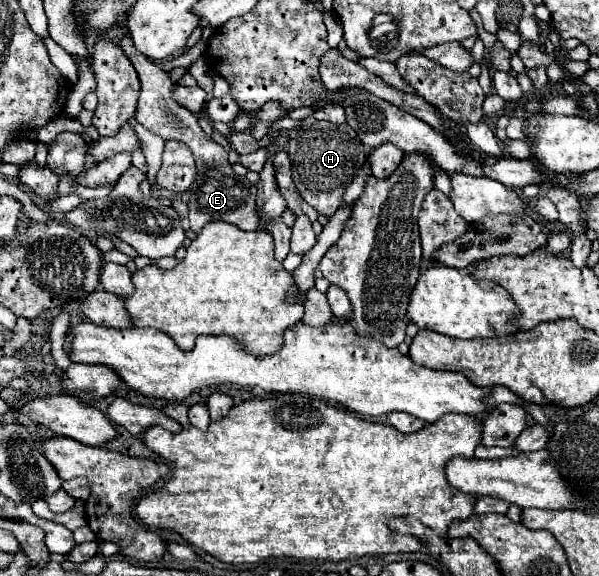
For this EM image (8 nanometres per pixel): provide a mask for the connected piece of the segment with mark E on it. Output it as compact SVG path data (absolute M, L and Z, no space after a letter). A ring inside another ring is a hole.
M123 25L121 27L123 35L121 35L121 47L125 51L125 55L131 59L133 67L139 73L139 81L141 81L141 95L139 95L139 105L137 105L137 121L141 125L145 125L149 131L153 131L155 135L163 137L163 139L175 139L185 143L197 161L197 177L195 183L191 185L193 197L189 201L189 219L191 219L191 229L195 233L199 233L209 221L227 221L237 225L239 229L245 231L253 231L253 229L267 229L273 239L275 239L275 257L277 259L285 259L289 253L289 237L291 237L291 229L283 223L283 219L273 219L263 223L263 215L255 203L257 197L257 187L249 187L247 179L241 179L233 173L229 161L227 161L227 151L215 143L211 137L207 137L203 133L203 129L199 127L197 117L185 109L183 105L179 105L173 99L173 91L177 87L177 83L171 81L169 71L165 71L161 65L153 63L151 59L147 59L143 53L139 53L135 49L135 45L131 43L131 33L129 29Z

